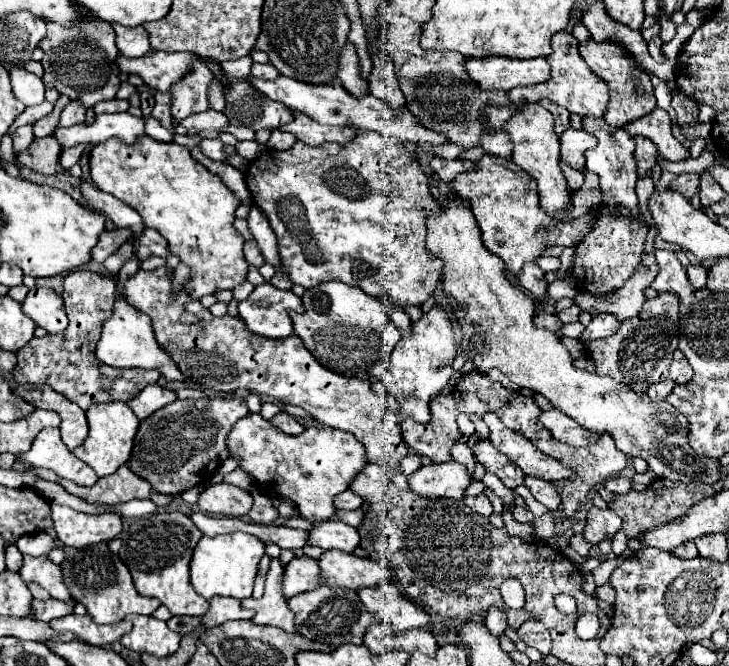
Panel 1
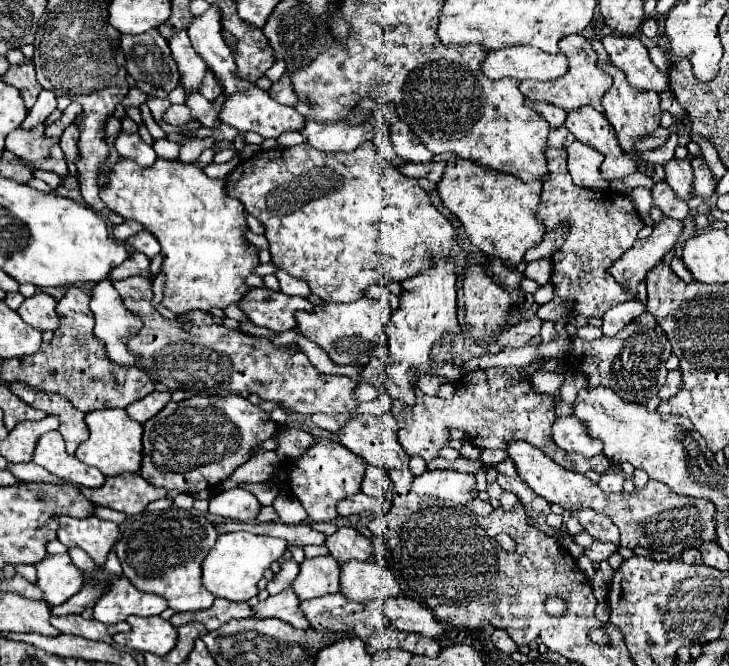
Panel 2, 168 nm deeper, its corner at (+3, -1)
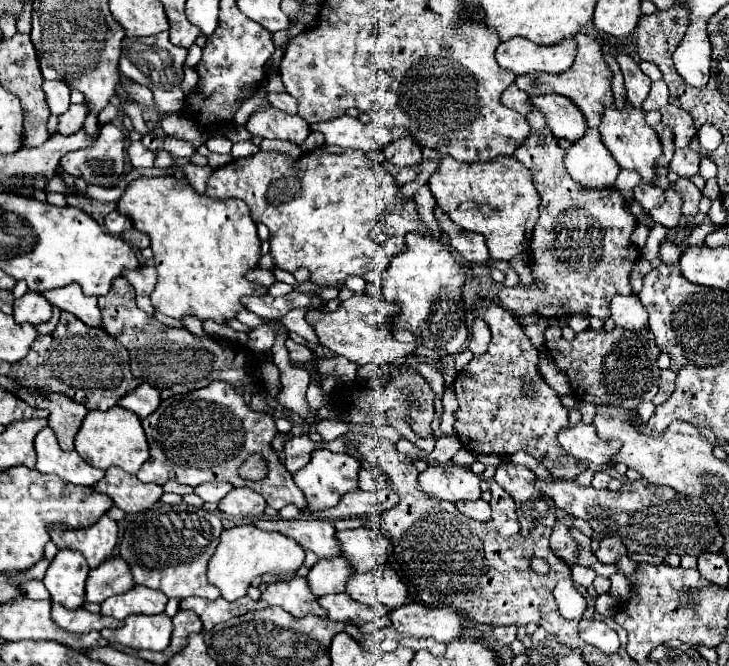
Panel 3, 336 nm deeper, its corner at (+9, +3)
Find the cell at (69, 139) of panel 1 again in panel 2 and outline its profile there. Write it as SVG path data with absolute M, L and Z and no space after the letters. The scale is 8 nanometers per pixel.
M121 132L115 140L115 148L123 158L129 158L129 160L137 162L139 166L145 166L145 168L153 166L153 162L157 160L155 150L149 144L145 144L139 134Z

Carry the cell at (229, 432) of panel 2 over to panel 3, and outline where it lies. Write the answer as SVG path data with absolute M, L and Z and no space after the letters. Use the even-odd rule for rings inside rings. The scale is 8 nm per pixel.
M213 382L201 390L175 394L169 400L163 400L161 406L143 420L143 430L149 442L149 460L137 472L141 482L165 484L173 478L175 482L193 488L203 482L229 482L259 492L275 510L281 510L287 504L295 504L297 508L305 506L301 490L271 450L271 440L277 434L273 416L253 412L241 392L227 382ZM251 454L259 454L267 464L267 476L263 480L253 482L239 476L239 466Z

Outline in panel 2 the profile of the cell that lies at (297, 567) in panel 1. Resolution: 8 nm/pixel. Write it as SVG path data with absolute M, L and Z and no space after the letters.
M319 556L305 560L301 572L293 582L293 590L299 594L299 600L311 600L325 594L339 592L339 562L333 556Z

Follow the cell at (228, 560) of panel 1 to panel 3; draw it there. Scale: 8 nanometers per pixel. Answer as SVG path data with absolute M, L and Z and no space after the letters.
M233 526L221 532L219 546L209 558L207 578L221 592L221 598L233 602L247 594L253 578L263 574L287 574L295 572L303 564L303 548L289 536L279 532L263 532L255 526Z

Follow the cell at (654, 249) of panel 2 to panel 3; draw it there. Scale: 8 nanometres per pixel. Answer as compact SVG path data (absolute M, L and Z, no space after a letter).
M667 188L665 190L665 204L663 206L659 206L659 208L653 208L651 212L649 212L649 216L657 222L657 224L661 224L661 226L665 226L665 228L677 228L679 226L679 222L681 222L681 194L679 192L675 192L673 188Z

